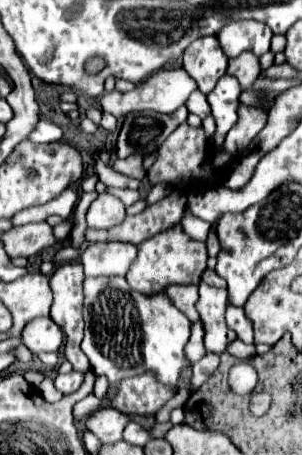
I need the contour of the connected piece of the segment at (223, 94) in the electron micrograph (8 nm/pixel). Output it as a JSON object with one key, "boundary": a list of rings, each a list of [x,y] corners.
{"boundary":[[[223,75],[217,83],[217,87],[207,95],[207,101],[211,105],[217,131],[211,139],[215,147],[219,147],[227,135],[227,131],[237,123],[239,119],[239,95],[241,87],[231,75]]]}

